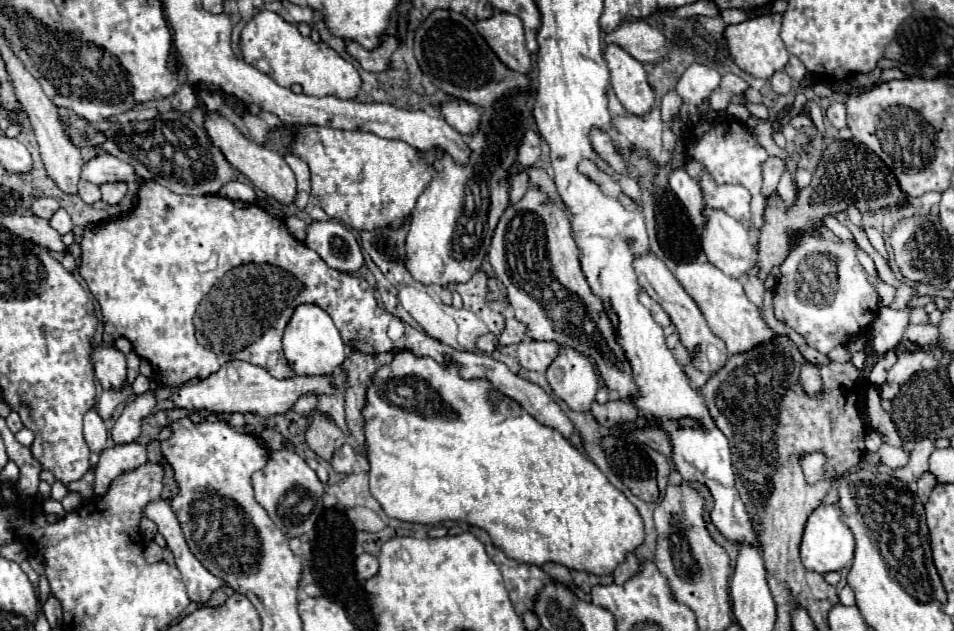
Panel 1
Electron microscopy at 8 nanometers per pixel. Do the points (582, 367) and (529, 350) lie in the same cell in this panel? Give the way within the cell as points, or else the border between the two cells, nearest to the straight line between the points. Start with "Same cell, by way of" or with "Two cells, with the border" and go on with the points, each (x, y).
Two cells, with the border (545, 373), (548, 371), (550, 364), (552, 364), (552, 362), (556, 360), (557, 355), (560, 355), (561, 347)

